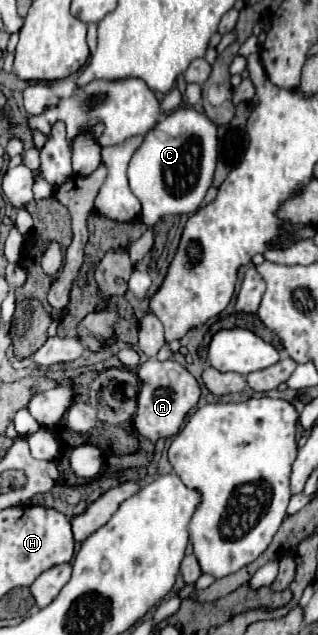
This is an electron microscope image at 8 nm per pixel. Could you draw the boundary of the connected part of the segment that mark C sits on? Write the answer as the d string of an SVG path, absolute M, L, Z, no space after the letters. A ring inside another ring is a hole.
M178 108L172 114L164 116L144 138L142 146L136 150L136 154L130 160L128 168L128 180L130 188L136 194L136 198L142 202L142 222L146 226L154 226L160 218L172 214L194 214L204 196L206 190L212 184L214 168L216 168L216 156L218 156L218 138L216 138L216 126L194 108Z

